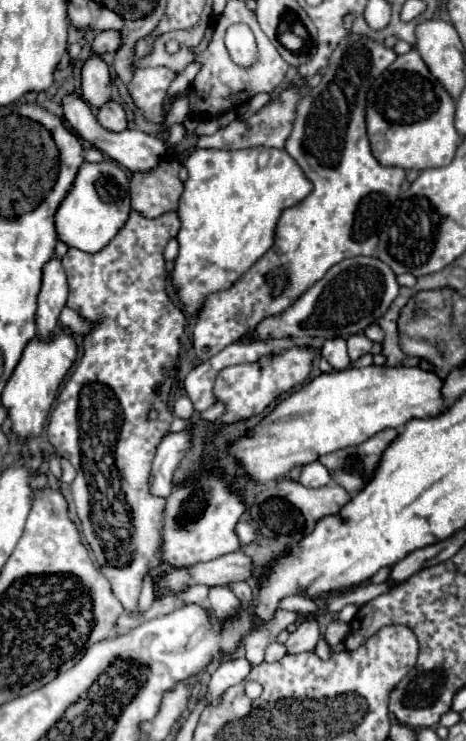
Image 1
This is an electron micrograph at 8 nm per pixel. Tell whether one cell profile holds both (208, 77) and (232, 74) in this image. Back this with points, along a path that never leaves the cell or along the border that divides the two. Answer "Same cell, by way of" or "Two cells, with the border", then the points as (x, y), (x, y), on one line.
Same cell, by way of (206, 72), (211, 61)

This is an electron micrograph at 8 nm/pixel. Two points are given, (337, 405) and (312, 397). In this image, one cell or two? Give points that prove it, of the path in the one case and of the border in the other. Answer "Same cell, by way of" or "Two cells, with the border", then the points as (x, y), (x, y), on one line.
Same cell, by way of (311, 398)

